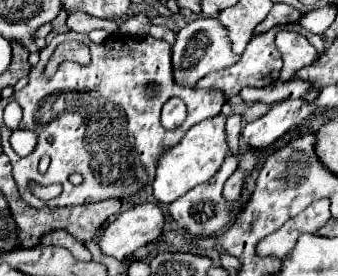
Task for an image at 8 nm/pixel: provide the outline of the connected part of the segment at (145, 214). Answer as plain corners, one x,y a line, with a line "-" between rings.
139,204
117,214
101,232
97,244
105,256
123,260
137,248
161,236
165,216
157,204

